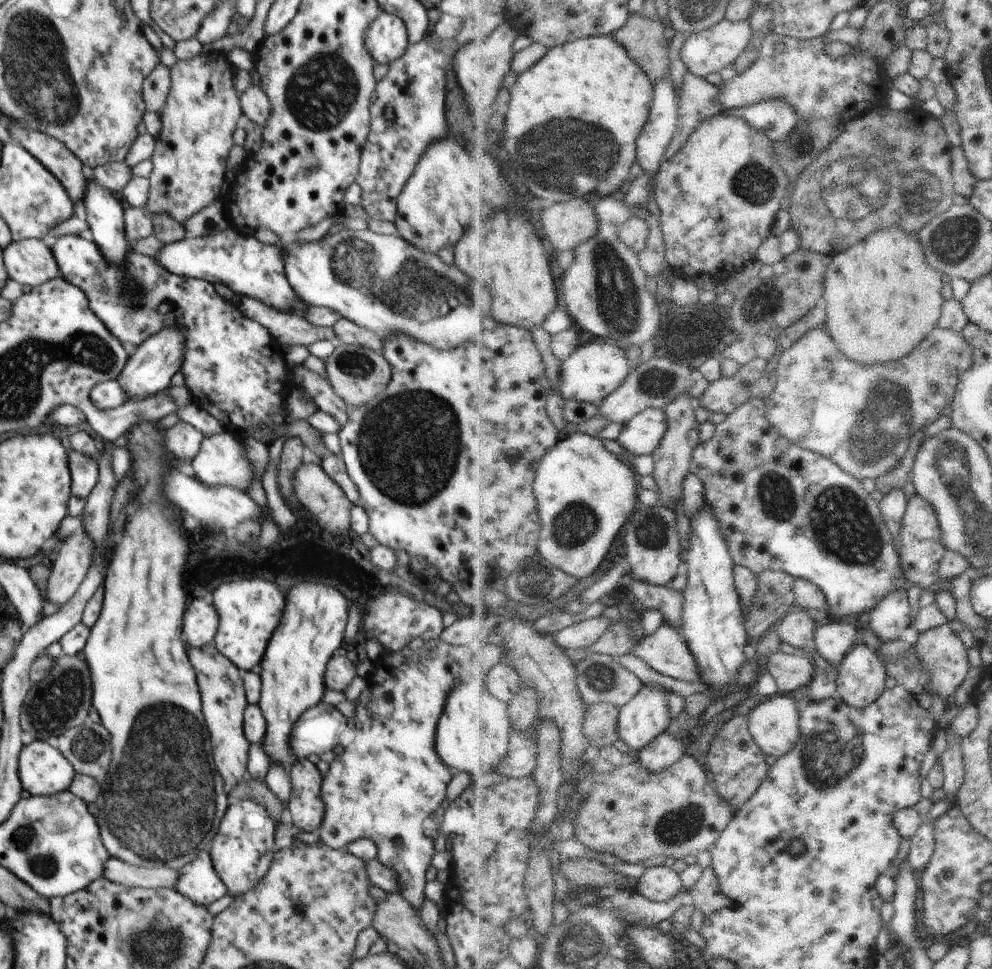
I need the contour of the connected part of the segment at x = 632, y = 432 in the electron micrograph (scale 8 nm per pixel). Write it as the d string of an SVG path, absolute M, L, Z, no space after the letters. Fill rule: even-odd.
M647 408L624 424L618 439L636 456L656 454L668 434L669 420L669 413L665 409Z

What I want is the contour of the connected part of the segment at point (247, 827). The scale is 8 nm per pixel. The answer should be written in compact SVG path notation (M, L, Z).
M231 800L209 850L214 870L226 885L228 894L236 898L254 888L266 876L276 851L274 832L274 820L256 800Z

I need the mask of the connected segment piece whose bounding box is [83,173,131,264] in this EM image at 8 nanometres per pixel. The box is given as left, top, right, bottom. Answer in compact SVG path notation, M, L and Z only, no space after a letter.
M88 173L84 208L92 240L108 264L122 264L131 251L126 240L123 208L114 194L98 186Z

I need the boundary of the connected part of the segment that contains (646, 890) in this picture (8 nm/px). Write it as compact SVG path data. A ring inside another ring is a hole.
M666 864L648 867L640 878L638 891L656 902L670 902L682 892L682 876Z

